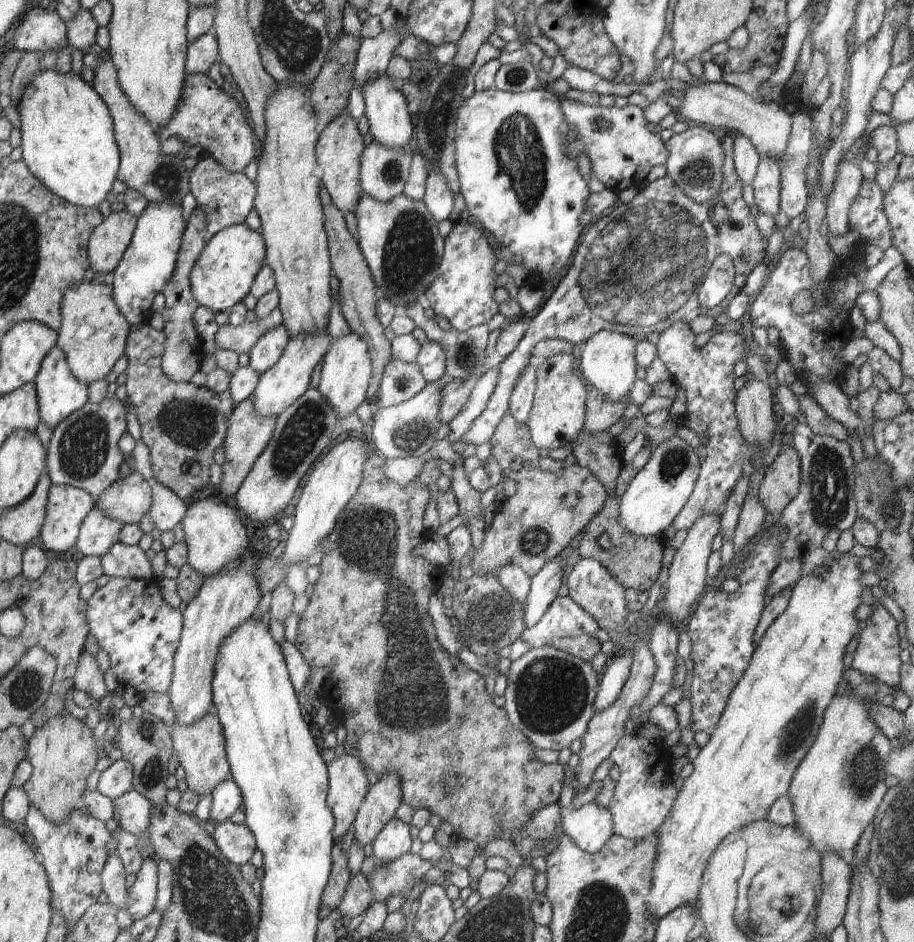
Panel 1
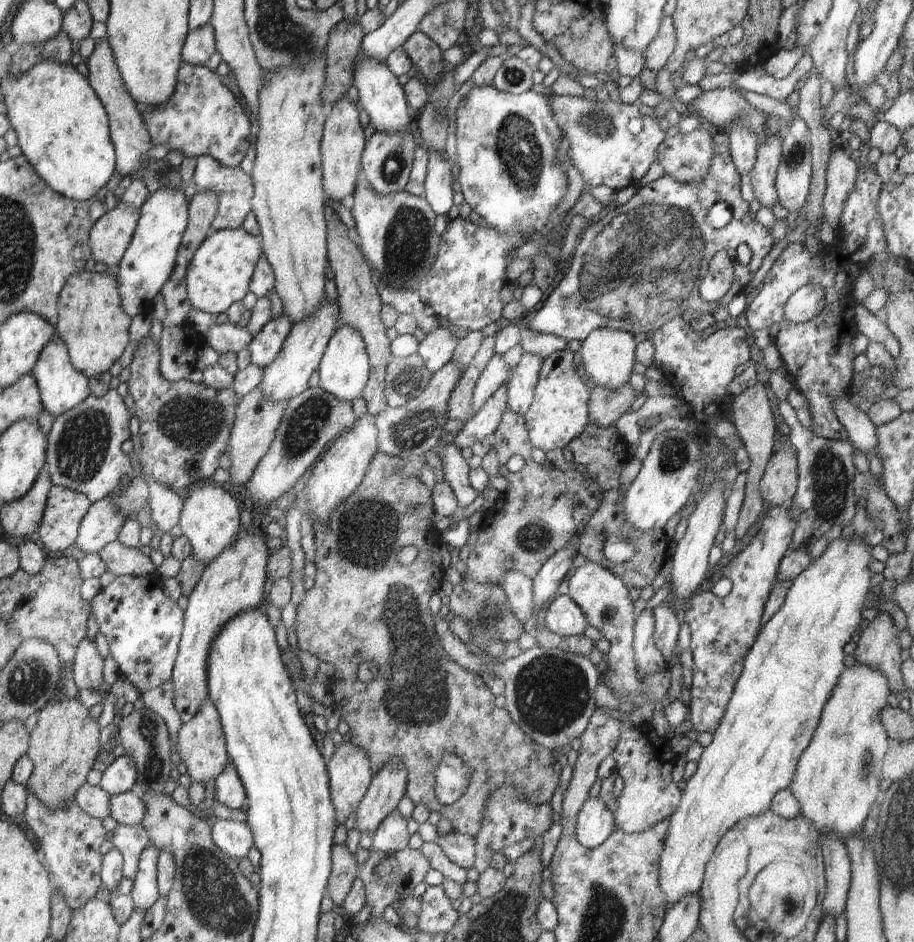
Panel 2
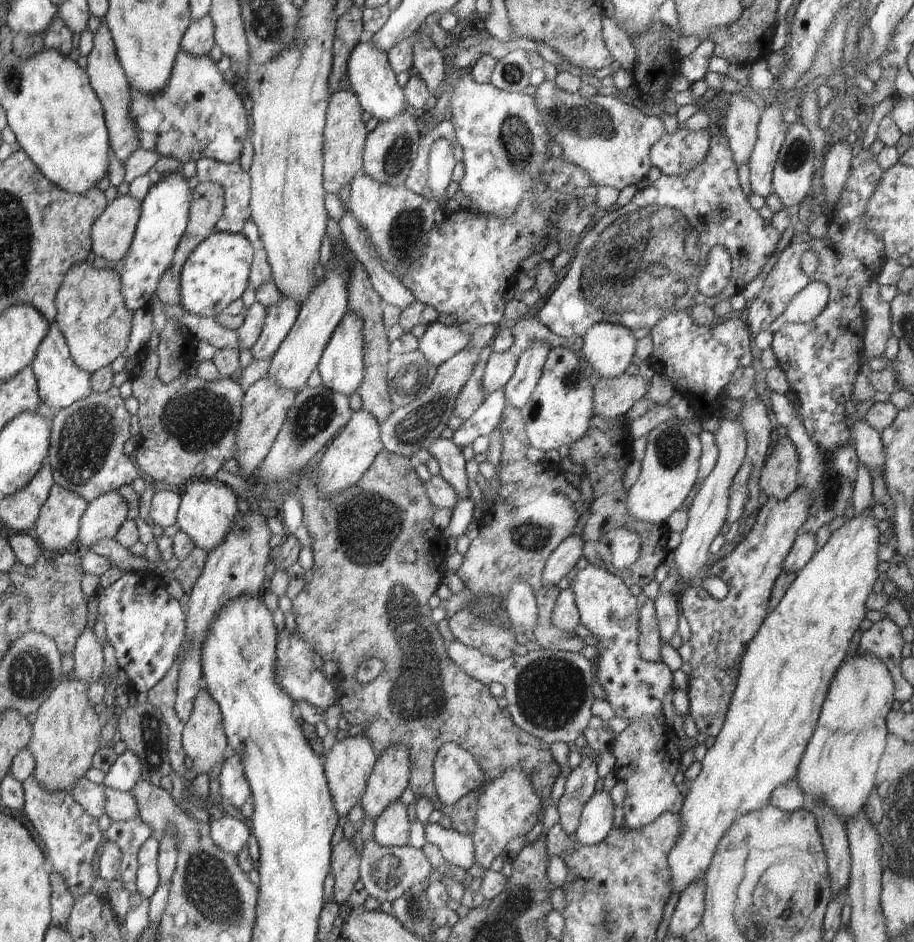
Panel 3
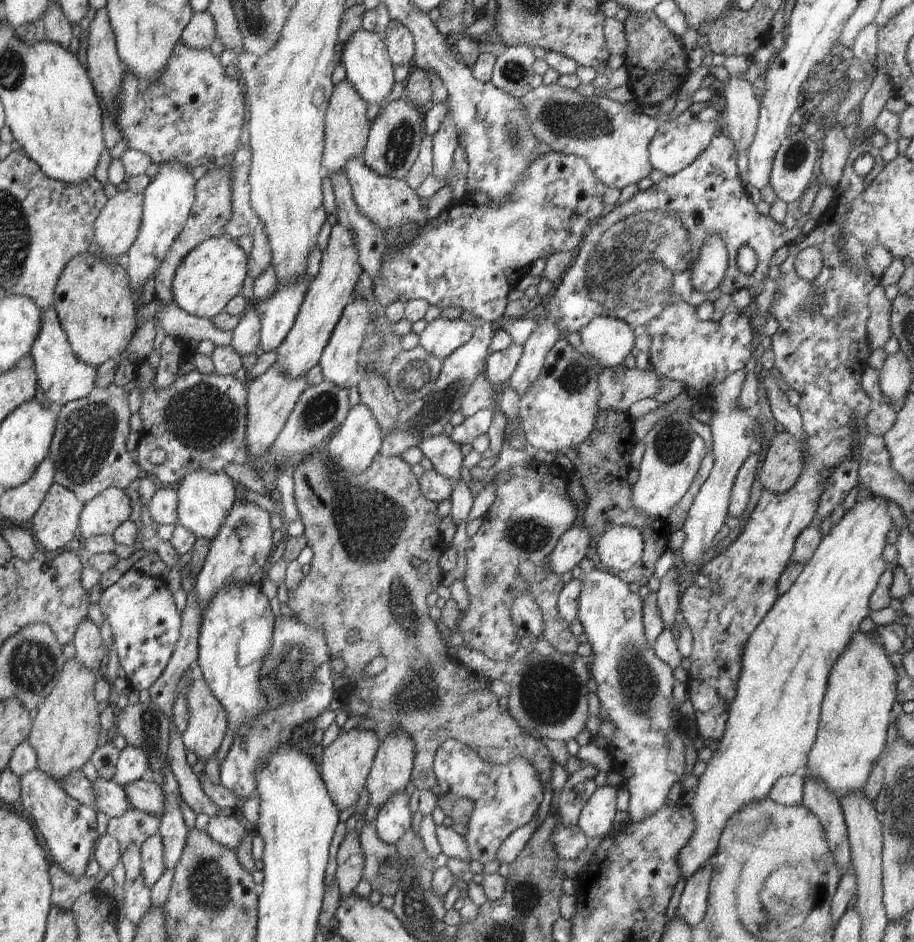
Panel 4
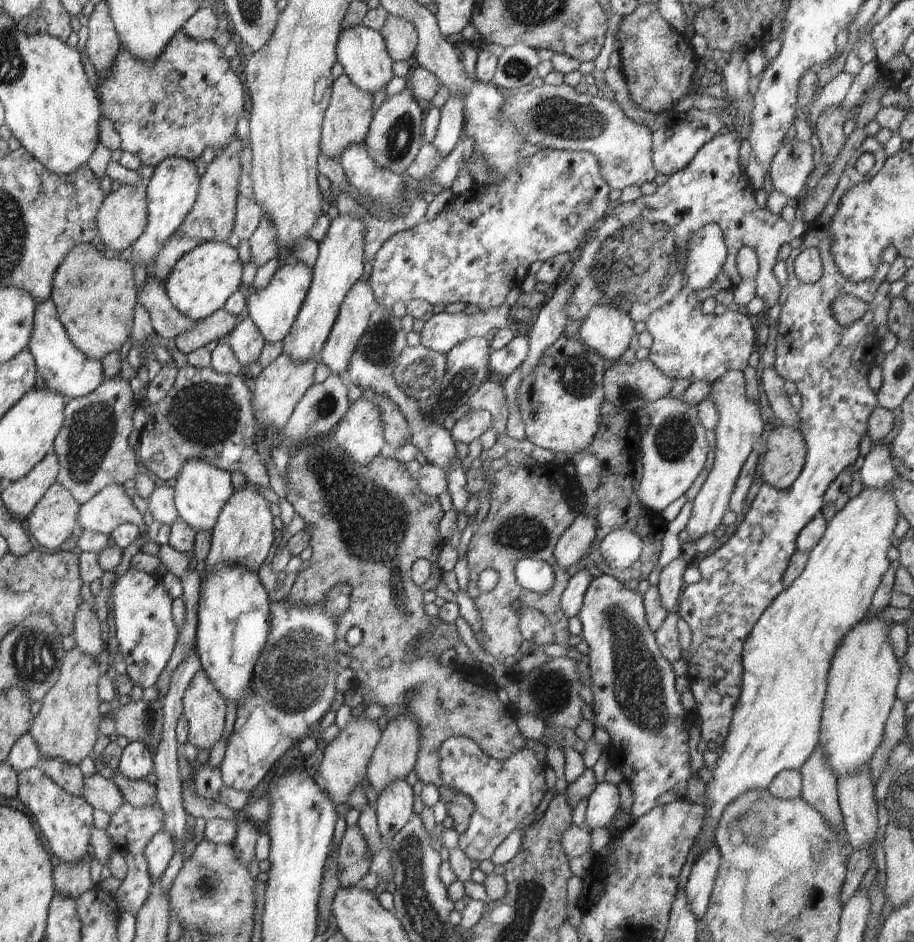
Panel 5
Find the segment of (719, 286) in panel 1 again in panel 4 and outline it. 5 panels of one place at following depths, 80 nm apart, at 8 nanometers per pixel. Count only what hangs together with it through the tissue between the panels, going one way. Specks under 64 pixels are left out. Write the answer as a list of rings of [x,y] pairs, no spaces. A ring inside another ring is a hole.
[[[716,233],[708,235],[691,270],[692,288],[703,293],[713,291],[727,273],[728,253],[727,246]]]

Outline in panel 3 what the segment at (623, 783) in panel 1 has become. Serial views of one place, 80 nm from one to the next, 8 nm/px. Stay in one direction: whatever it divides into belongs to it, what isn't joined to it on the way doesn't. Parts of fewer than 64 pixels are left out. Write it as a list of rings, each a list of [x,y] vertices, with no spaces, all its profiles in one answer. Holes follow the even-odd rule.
[[[588,565],[584,570],[578,572],[578,575],[570,582],[570,587],[572,587],[573,594],[575,596],[575,603],[580,615],[579,624],[583,624],[590,630],[592,636],[594,636],[597,640],[596,650],[598,650],[598,655],[596,656],[596,676],[597,682],[602,686],[604,692],[606,692],[605,700],[610,704],[610,706],[615,710],[615,716],[619,716],[622,718],[628,718],[630,723],[628,726],[615,737],[615,740],[610,748],[610,751],[616,758],[615,768],[613,773],[615,774],[617,780],[623,780],[624,784],[626,784],[626,798],[623,805],[624,809],[624,825],[629,829],[639,829],[643,826],[649,825],[653,820],[656,820],[660,815],[663,815],[664,812],[673,812],[674,814],[679,814],[681,812],[681,806],[683,805],[683,800],[685,799],[684,795],[679,791],[676,786],[676,781],[674,779],[677,777],[676,773],[679,771],[681,752],[678,747],[678,737],[675,734],[675,731],[668,726],[666,723],[663,725],[660,721],[660,712],[662,711],[662,702],[664,702],[664,696],[670,692],[670,690],[674,689],[674,685],[672,682],[672,672],[666,664],[662,661],[659,663],[652,661],[645,661],[640,654],[639,651],[639,608],[636,603],[636,597],[630,593],[630,589],[627,584],[614,573],[607,571],[606,569],[602,569],[600,567],[594,565]]]

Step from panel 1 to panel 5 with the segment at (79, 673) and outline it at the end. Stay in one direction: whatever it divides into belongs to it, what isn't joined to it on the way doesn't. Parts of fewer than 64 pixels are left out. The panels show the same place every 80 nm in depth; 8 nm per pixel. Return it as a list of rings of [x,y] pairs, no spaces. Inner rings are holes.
[[[82,601],[77,608],[73,622],[75,645],[94,660],[104,649],[105,634],[101,631],[100,621],[91,605]]]

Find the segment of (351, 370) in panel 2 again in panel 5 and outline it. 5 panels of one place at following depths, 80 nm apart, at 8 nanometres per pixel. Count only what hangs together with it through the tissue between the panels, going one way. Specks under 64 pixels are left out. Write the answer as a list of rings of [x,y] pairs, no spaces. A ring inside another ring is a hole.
[[[358,279],[346,293],[327,341],[324,343],[323,349],[319,352],[320,361],[328,366],[331,373],[340,375],[344,380],[346,380],[351,354],[355,351],[359,338],[365,333],[375,306],[375,296],[369,281]]]

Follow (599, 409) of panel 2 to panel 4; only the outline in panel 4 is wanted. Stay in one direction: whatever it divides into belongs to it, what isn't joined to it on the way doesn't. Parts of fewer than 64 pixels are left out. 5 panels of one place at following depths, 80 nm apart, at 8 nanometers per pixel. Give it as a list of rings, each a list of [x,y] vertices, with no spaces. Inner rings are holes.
[[[624,365],[600,369],[597,380],[600,391],[599,408],[627,413],[632,404],[644,398],[655,398],[662,390],[659,376],[654,370],[638,367],[629,369]]]

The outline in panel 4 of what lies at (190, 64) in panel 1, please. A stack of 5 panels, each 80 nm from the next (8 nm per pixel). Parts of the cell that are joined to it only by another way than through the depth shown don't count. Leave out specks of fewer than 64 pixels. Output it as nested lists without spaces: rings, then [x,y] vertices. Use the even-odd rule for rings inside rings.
[[[207,10],[194,13],[181,32],[182,42],[190,48],[210,49],[215,38],[215,20]]]

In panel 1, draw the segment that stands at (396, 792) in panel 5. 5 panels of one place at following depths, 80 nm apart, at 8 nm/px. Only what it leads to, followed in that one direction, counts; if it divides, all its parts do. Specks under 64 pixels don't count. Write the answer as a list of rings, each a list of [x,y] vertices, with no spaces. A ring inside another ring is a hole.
[[[394,816],[371,843],[377,864],[392,862],[411,850],[413,839],[410,835],[409,824]]]

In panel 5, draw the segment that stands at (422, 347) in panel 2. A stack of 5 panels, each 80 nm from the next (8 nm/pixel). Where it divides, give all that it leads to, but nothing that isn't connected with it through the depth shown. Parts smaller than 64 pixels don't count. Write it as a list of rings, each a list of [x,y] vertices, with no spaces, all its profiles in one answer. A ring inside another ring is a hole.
[[[505,302],[503,305],[500,305],[499,308],[489,308],[484,312],[480,311],[469,315],[467,315],[464,311],[454,314],[446,312],[435,314],[424,323],[423,329],[421,333],[419,333],[421,336],[421,344],[426,348],[446,355],[447,352],[450,352],[451,348],[454,348],[454,346],[456,346],[459,342],[462,342],[464,339],[470,337],[490,336],[492,331],[495,329],[508,327],[510,330],[515,332],[515,336],[528,336],[528,330],[530,330],[531,325],[514,322],[514,320],[508,317],[509,309],[510,306],[507,302]]]

